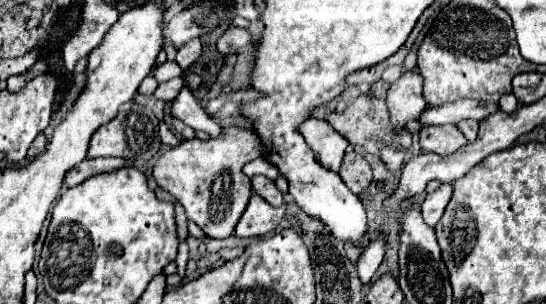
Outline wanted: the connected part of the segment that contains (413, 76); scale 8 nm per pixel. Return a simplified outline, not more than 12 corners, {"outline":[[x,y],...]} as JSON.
{"outline":[[406,71],[388,89],[394,125],[416,121],[426,109],[424,77]]}

